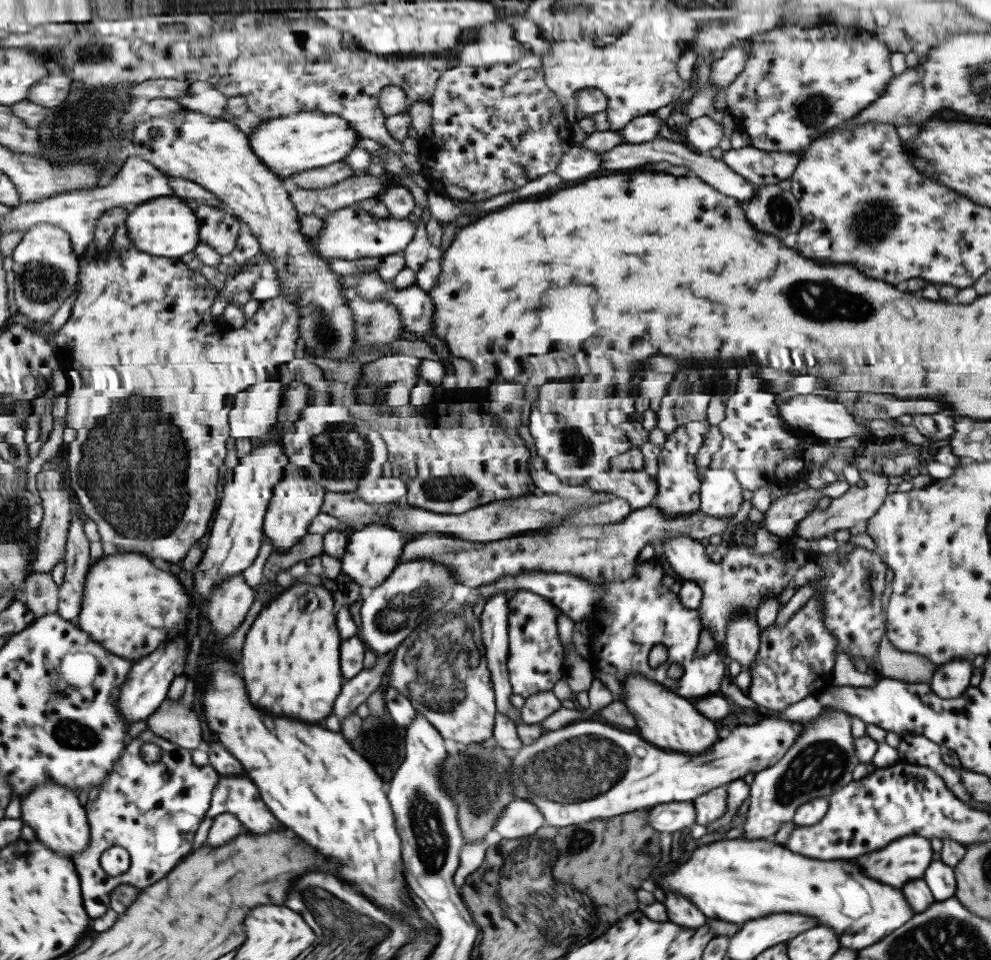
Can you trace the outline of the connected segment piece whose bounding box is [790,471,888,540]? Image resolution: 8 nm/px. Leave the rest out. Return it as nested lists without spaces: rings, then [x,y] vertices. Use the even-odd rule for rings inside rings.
[[[859,471],[860,481],[853,485],[848,485],[848,489],[841,495],[830,500],[830,504],[827,509],[820,511],[818,508],[809,511],[805,518],[802,518],[797,523],[794,532],[790,536],[799,536],[805,540],[815,540],[815,538],[827,537],[835,532],[835,530],[841,530],[843,528],[851,528],[852,526],[860,526],[871,515],[875,514],[877,510],[883,505],[884,498],[888,495],[885,492],[887,488],[887,477],[883,473],[872,473],[871,471]]]

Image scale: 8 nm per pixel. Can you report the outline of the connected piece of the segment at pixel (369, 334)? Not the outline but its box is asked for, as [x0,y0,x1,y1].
[347,296,402,350]

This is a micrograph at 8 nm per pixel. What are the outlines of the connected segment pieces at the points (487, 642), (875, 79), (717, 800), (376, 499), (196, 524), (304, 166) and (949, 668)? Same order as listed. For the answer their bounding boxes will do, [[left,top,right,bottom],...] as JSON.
[[478,592,522,726],[724,26,893,154],[691,785,727,826],[354,476,406,505],[54,206,298,564],[250,110,358,180],[928,659,974,698]]

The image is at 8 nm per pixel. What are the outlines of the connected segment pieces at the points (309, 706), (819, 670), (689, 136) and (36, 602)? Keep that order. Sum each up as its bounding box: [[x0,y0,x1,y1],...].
[[240,580,341,722],[747,594,837,712],[684,115,722,150],[23,573,60,618]]

